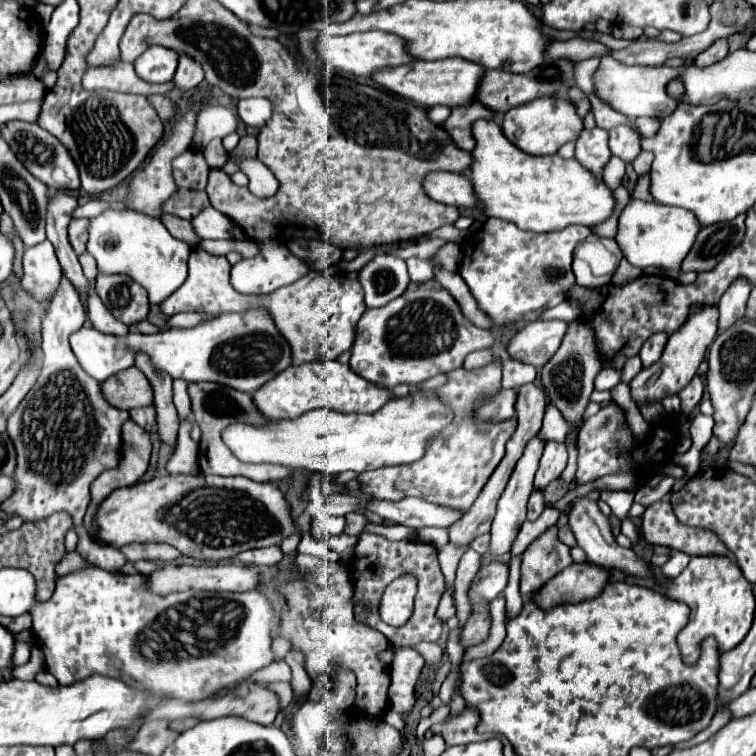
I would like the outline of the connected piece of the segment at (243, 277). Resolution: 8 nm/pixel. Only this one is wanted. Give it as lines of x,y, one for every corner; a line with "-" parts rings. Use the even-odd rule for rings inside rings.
267,241
267,243
259,243
259,255
251,257
251,259
243,259
237,265
233,265
231,269
231,285
245,295
263,295
263,293
273,293
279,287
291,285
295,283
295,279
301,279
307,271
311,271
311,267
295,257
283,243
275,243
275,241

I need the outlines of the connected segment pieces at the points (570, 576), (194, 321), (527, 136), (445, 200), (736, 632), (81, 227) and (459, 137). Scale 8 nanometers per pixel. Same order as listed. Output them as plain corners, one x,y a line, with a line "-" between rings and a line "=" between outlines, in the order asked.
589,561
573,563
571,567
567,567
567,571
561,571
559,575
555,575
555,579
549,579
543,591
535,593
533,601
543,611
549,611
559,603
579,603
593,599
603,591
607,579
609,571
599,565
593,565
=
177,313
173,315
167,323
173,325
173,327
195,327
199,325
201,321
207,321
207,319
213,319
213,315
199,315
199,313
=
543,97
525,103
523,107
513,107
503,115
503,133
505,137
529,155
555,155
557,149
569,141
575,141
583,131
583,119
577,115
575,105
563,99
=
443,171
427,173
423,179
423,189
427,197
443,205
455,207
477,205
475,195
471,193
471,181
459,173
443,173
=
697,555
691,557
689,565
681,571
679,577
671,581
667,597
683,601
691,607
689,623
679,633
677,643
681,649
681,657
685,663
695,663
699,659
699,643
705,637
715,637
719,643
719,651
729,651
737,647
747,631
751,629
755,597
753,585
745,579
743,571
737,567
735,559
723,555
=
87,217
73,219
69,223
69,241
71,241
77,255
85,253
85,247
87,247
87,223
89,223
=
469,103
467,107
451,109
451,115
441,123
441,127
451,135
453,143
459,149
471,151
475,147
475,139
471,135
471,123
477,119
493,119
493,117
495,115
481,103

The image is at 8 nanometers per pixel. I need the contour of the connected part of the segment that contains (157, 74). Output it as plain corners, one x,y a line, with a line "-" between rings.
155,45
155,47
149,47
143,55
139,55
135,59
135,71
137,75
147,81
147,83
167,83
173,79
175,75
175,69
177,69
177,53
167,49
167,47
161,47
161,45

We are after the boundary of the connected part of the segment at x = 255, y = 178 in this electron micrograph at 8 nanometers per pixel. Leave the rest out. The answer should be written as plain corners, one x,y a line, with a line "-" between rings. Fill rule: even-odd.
243,159
239,161
239,167
249,177
251,193
255,193
257,197
271,197
277,193
279,181
259,159

